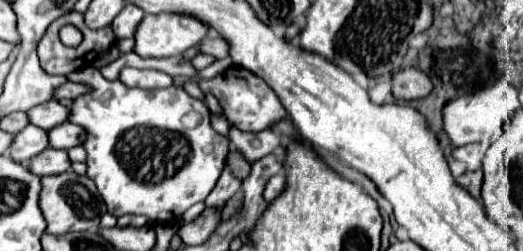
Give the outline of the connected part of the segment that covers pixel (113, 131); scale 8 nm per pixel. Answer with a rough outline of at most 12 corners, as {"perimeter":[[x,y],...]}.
{"perimeter":[[93,66],[67,120],[109,214],[179,222],[229,140],[183,88]]}

